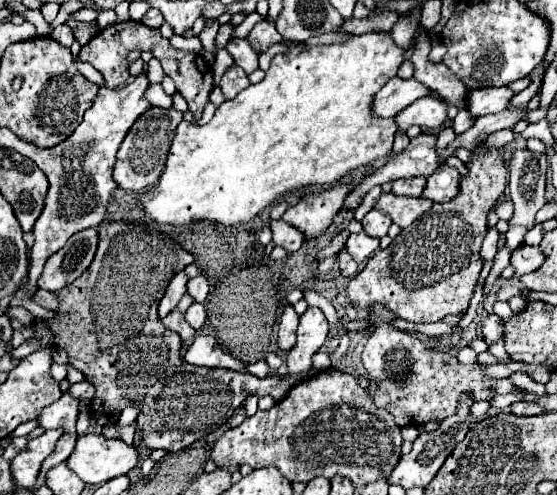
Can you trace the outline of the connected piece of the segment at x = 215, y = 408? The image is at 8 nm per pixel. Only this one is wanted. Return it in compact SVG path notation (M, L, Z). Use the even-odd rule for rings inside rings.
M106 220L98 226L98 230L100 230L98 248L90 268L80 278L76 278L70 286L56 292L56 298L60 302L56 312L60 318L44 320L44 322L58 338L56 346L68 352L70 366L80 370L84 378L96 386L96 396L90 404L92 412L110 416L114 408L142 404L142 410L136 422L142 430L144 444L148 448L162 448L166 452L184 450L192 442L208 436L210 432L226 424L232 418L234 410L240 408L250 394L258 398L272 396L276 402L280 402L288 394L292 384L298 384L304 378L310 378L322 370L332 370L332 366L328 368L312 366L300 376L288 374L286 378L282 378L280 374L256 378L252 374L242 374L226 368L204 368L204 376L194 374L194 370L186 366L186 362L180 358L180 336L168 330L158 318L158 304L164 296L166 286L170 284L174 274L178 274L180 270L184 270L188 264L194 262L192 254L188 254L166 232L160 232L158 228L152 228L144 222L126 222L126 220L108 222Z

